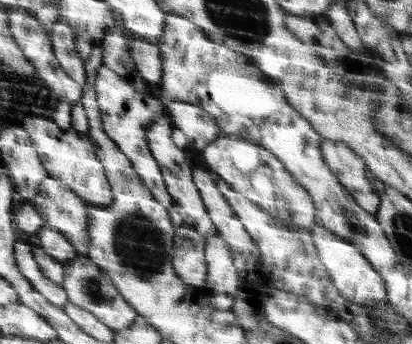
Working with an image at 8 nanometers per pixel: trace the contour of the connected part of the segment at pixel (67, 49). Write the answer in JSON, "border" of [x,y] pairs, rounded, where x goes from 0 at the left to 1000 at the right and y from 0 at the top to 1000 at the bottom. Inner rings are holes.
{"border":[[[143,49],[133,61],[133,73],[124,73],[121,113],[133,169],[143,177],[146,195],[182,241],[201,253],[206,195],[187,142],[182,142],[182,99],[158,52]]]}

